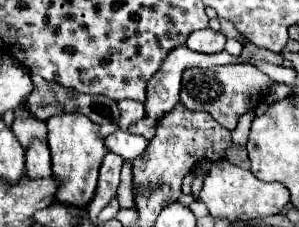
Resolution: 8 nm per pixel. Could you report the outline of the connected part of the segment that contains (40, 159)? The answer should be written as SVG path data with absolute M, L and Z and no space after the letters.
M36 140L32 148L26 148L26 174L30 178L46 178L52 174L50 150L46 142Z

